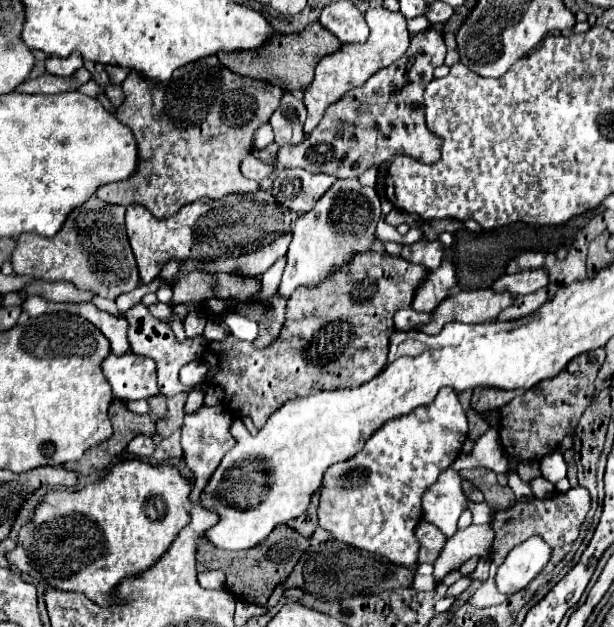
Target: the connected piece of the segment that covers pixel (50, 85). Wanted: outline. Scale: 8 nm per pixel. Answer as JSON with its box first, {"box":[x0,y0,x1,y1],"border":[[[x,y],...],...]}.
{"box":[16,68,90,94],"border":[[[80,68],[70,78],[58,78],[52,74],[44,74],[44,76],[38,76],[36,80],[24,80],[16,90],[26,92],[26,94],[58,94],[66,90],[76,90],[80,84],[88,80],[90,80],[88,70]]]}

